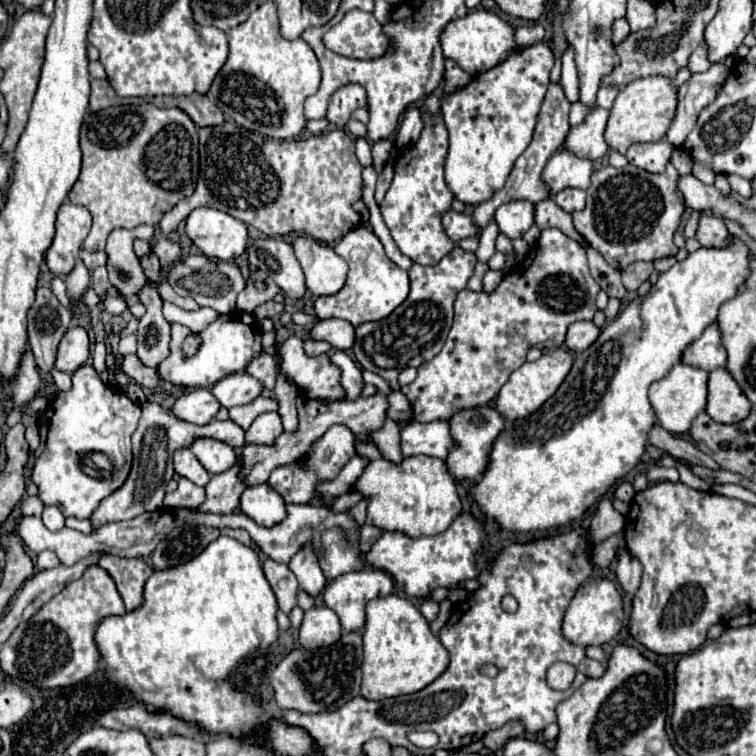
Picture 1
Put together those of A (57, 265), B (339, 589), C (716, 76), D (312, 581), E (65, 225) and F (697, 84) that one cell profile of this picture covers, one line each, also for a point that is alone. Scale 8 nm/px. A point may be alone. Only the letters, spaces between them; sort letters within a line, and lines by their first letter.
A E
B
C F
D

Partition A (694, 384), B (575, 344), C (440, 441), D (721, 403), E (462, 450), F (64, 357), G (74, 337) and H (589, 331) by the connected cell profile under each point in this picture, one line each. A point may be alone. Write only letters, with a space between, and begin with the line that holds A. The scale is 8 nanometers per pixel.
A
B H
C
D
E
F G

